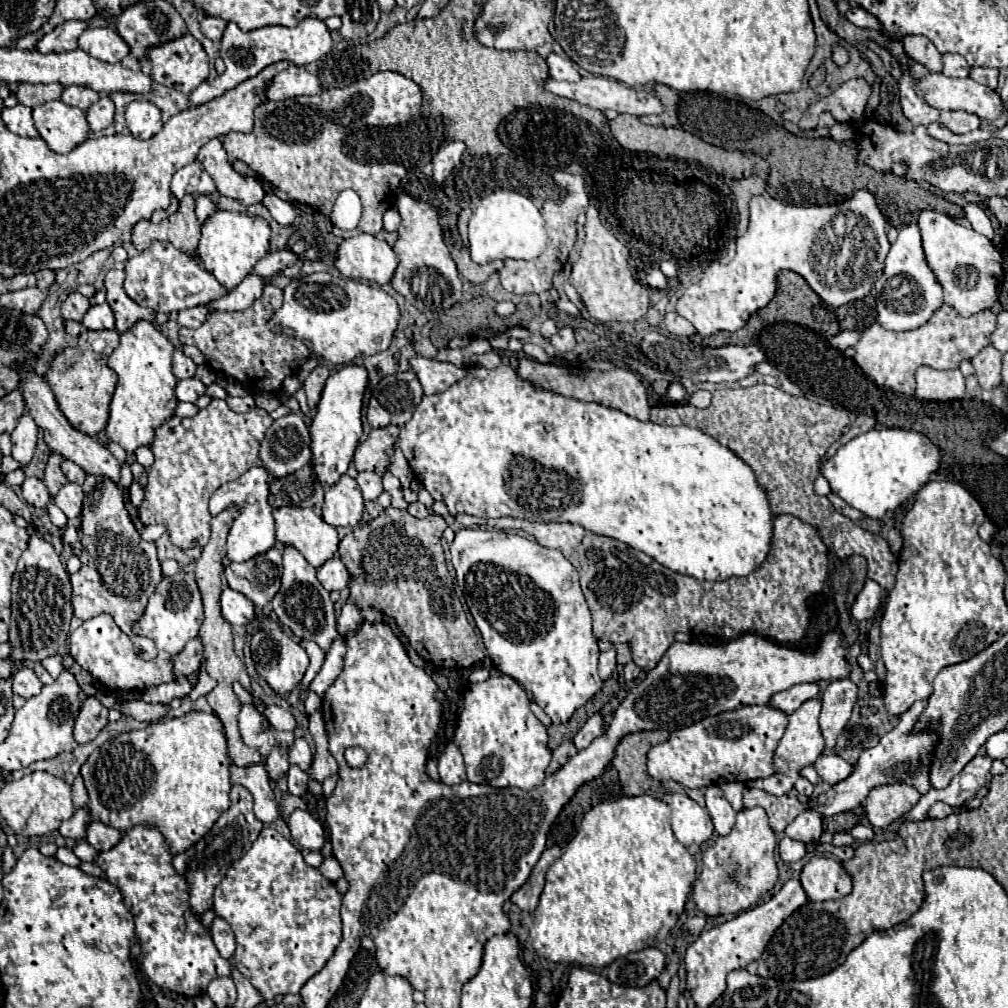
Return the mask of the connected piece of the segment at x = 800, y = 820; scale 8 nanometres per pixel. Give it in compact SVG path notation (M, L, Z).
M805 810L801 812L787 828L785 828L785 836L791 838L791 840L797 840L797 842L817 842L819 836L823 834L821 830L821 816L811 812L811 810Z

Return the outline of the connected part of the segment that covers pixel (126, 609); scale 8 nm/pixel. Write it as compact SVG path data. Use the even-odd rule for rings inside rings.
M89 476L83 484L83 492L81 570L71 576L73 614L81 622L95 618L97 614L109 614L125 634L131 634L145 612L153 590L163 578L157 548L151 542L141 540L133 522L129 522L123 494L111 480Z

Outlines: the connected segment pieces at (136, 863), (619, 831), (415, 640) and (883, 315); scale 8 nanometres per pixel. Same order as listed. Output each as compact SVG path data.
M133 826L123 832L117 846L113 846L111 850L99 852L99 858L95 860L95 864L105 872L107 882L111 882L121 890L123 902L135 918L135 934L143 954L143 962L141 962L143 972L157 986L195 998L207 992L207 986L213 978L231 976L231 962L221 958L209 930L201 924L201 918L193 914L189 906L189 880L181 878L181 874L173 870L171 860L173 860L173 852L169 850L169 844L159 830L147 828L147 826Z
M635 796L635 798L619 798L615 802L601 802L597 806L593 806L581 822L579 832L575 834L575 838L565 846L565 852L561 858L557 858L549 870L547 870L547 882L545 882L545 890L541 894L541 900L537 904L537 910L533 912L533 939L531 940L533 948L539 957L549 960L549 962L569 962L569 964L581 964L581 966L609 966L613 960L623 958L629 952L637 952L643 950L647 946L655 946L655 942L661 942L669 936L671 928L677 924L679 916L683 914L685 908L685 900L691 892L691 886L695 882L695 868L697 862L695 858L687 852L687 848L673 836L671 826L669 826L669 806L653 796Z
M387 508L365 526L353 528L353 532L341 540L339 556L353 576L349 600L359 608L373 606L391 616L415 652L437 668L444 668L445 660L453 660L461 668L471 668L481 662L485 654L453 592L453 580L445 566L441 546L445 528L445 520L437 514L417 520L407 510Z
M907 224L899 230L897 240L885 258L883 274L875 282L877 290L877 322L887 330L913 330L923 326L931 314L941 308L941 286L937 284L933 272L925 264L921 234L917 224Z

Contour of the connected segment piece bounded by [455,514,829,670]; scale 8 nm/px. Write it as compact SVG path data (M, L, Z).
M457 514L457 522L461 522L465 528L475 526L487 526L495 530L523 530L527 534L533 534L535 540L545 548L555 548L563 552L563 556L577 568L581 590L585 594L585 600L589 604L589 610L593 614L593 634L599 640L607 642L625 642L631 646L633 662L643 670L653 670L669 644L673 642L673 636L677 632L687 634L709 634L709 636L721 636L721 638L737 638L741 634L757 634L763 638L769 638L779 644L795 644L805 634L805 618L809 618L809 606L807 600L821 592L825 580L827 580L827 548L821 538L817 538L817 530L811 524L801 522L799 518L791 514L775 516L773 520L773 536L771 536L771 550L765 558L765 562L753 570L747 576L733 576L725 582L707 582L697 580L679 572L671 572L669 568L661 566L653 558L649 558L643 552L637 552L629 548L623 542L617 542L613 538L597 536L581 526L575 524L541 524L541 522L529 522L529 520L517 520L517 518L477 518L469 514Z

